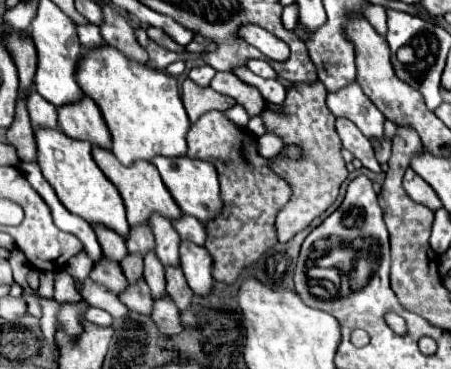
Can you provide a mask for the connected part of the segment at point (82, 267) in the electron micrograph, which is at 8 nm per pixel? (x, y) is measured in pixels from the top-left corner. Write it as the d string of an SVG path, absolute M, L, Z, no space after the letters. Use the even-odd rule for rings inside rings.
M78 253L76 257L72 257L72 259L66 263L64 269L66 269L78 283L82 283L82 281L90 275L92 267L94 267L94 263L86 257L86 253Z

